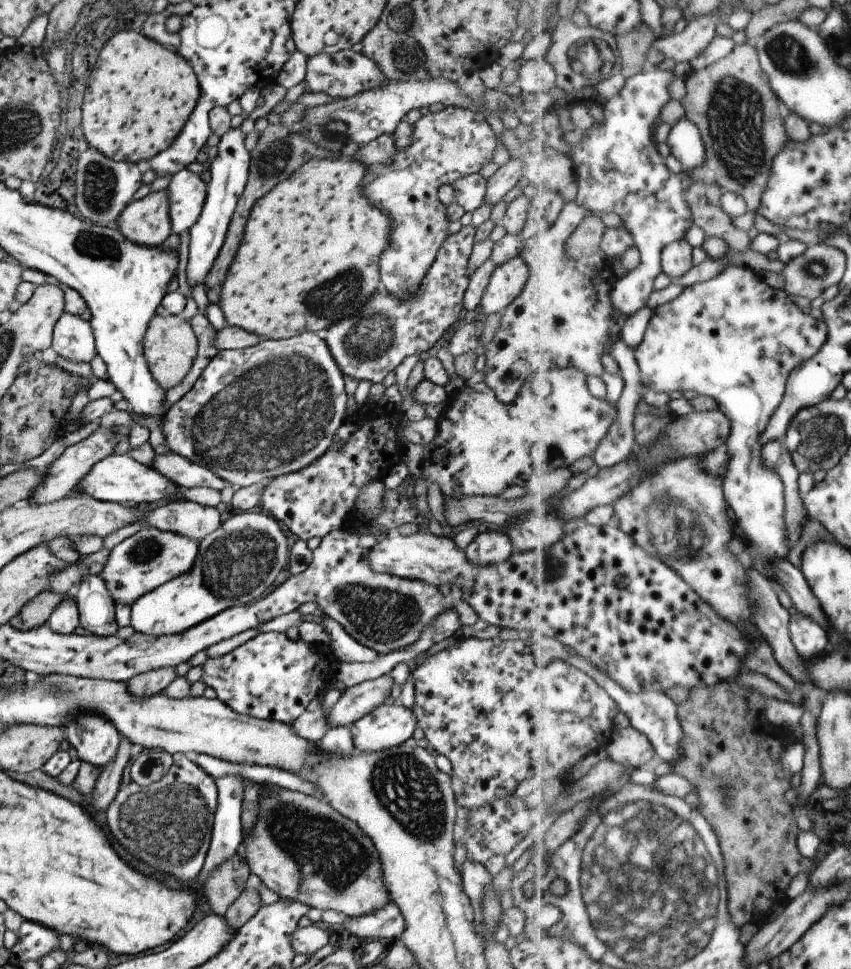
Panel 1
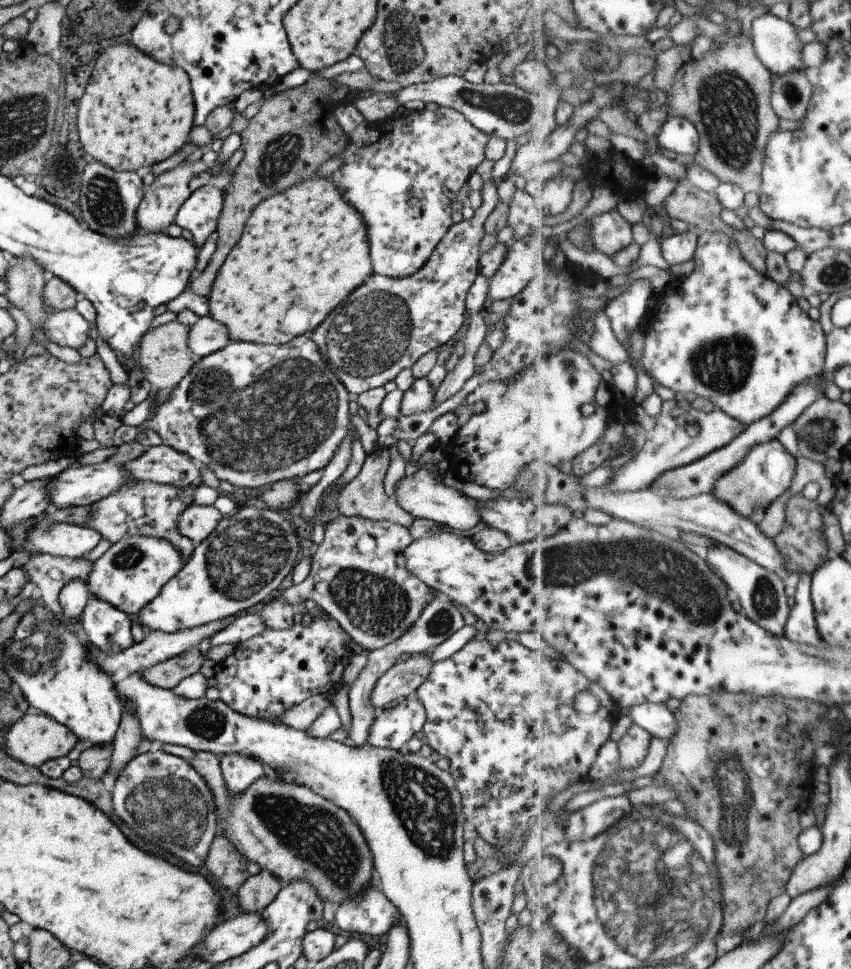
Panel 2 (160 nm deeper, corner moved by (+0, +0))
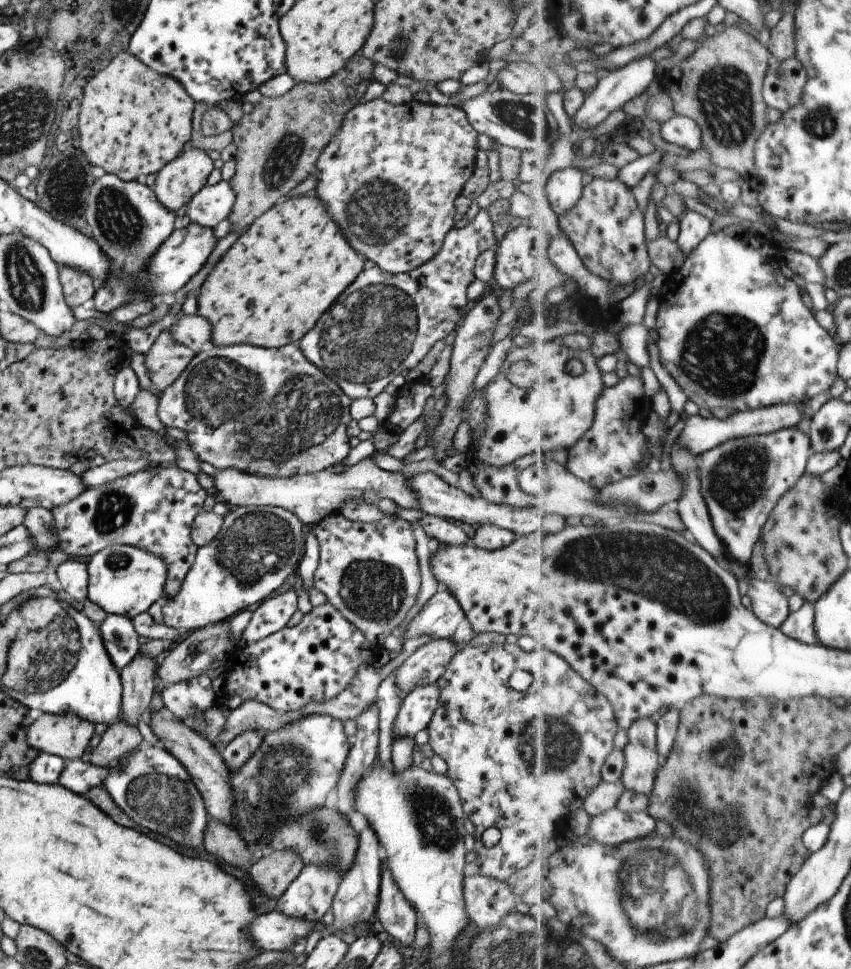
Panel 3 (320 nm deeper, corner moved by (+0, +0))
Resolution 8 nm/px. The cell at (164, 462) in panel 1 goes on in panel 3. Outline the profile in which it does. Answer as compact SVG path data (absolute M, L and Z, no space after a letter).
M144 458L135 460L123 459L105 462L98 466L93 465L84 470L79 476L82 478L83 484L86 487L96 487L111 482L116 478L133 474L138 470L148 469L154 466L154 463Z

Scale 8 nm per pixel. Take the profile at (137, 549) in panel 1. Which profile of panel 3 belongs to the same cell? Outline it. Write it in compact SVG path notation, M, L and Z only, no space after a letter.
M115 543L98 550L86 562L86 598L97 604L107 615L121 615L131 620L137 614L147 612L153 602L159 601L165 582L165 571L165 563L155 555Z

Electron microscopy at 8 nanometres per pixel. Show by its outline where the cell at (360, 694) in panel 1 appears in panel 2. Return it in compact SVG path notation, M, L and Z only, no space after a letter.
M428 653L414 654L406 660L398 660L377 679L367 706L379 712L397 698L411 697L427 678L432 664Z

